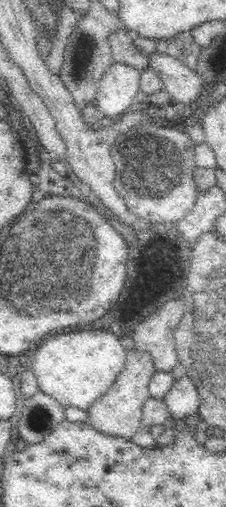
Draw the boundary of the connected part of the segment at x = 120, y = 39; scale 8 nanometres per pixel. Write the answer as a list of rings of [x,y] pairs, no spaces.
[[[127,29],[116,31],[110,37],[110,44],[112,47],[112,63],[124,63],[140,72],[148,68],[149,54],[137,49],[131,33]]]

